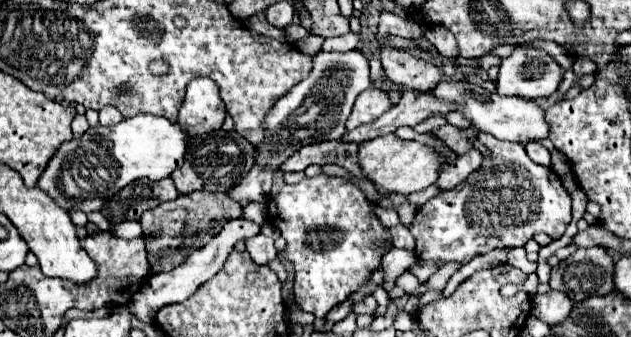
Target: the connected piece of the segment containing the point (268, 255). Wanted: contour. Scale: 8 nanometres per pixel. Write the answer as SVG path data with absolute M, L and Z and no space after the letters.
M258 234L250 240L246 240L246 252L252 256L252 260L256 264L262 264L262 266L270 264L278 254L274 248L274 240L264 236L264 234Z

